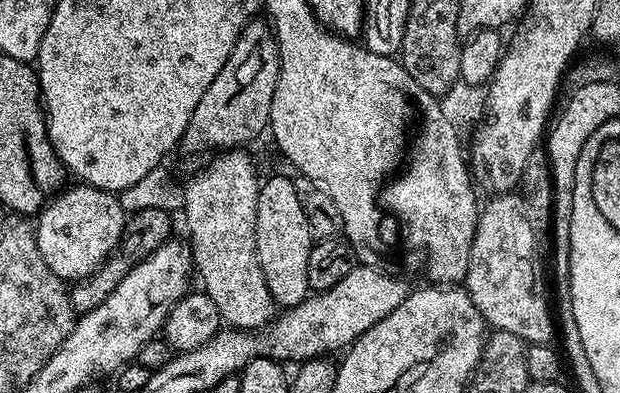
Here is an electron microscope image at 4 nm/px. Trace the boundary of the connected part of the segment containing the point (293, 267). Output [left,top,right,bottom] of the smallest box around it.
[256,178,311,307]

